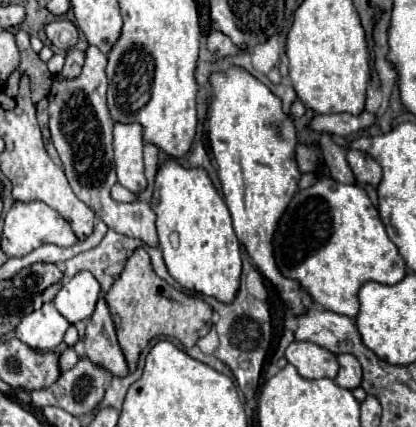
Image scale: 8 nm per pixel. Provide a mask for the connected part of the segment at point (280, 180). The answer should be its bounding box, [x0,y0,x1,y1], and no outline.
[208,66,306,316]

